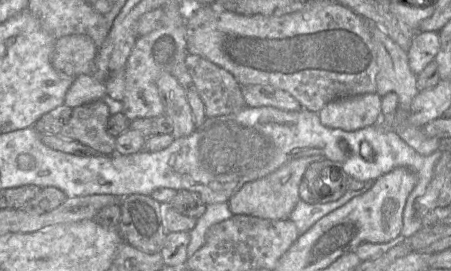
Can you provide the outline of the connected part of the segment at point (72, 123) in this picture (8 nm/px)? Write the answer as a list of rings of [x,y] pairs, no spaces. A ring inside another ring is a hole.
[[[102,100],[77,106],[72,108],[71,117],[59,135],[89,146],[97,154],[111,155],[115,153],[116,137],[106,130],[110,115],[108,106]]]

